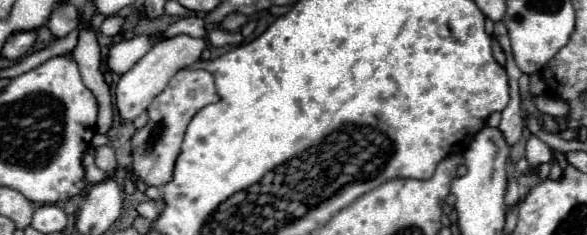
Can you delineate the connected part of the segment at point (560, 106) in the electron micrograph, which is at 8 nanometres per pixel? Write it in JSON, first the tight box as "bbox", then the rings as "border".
{"bbox":[531,96,569,118],"border":[[[531,96],[531,98],[535,102],[535,106],[537,106],[537,110],[543,112],[543,114],[565,118],[567,112],[569,112],[569,108],[567,108],[567,104],[563,100],[553,100],[549,96],[547,98],[543,98],[543,96]]]}

